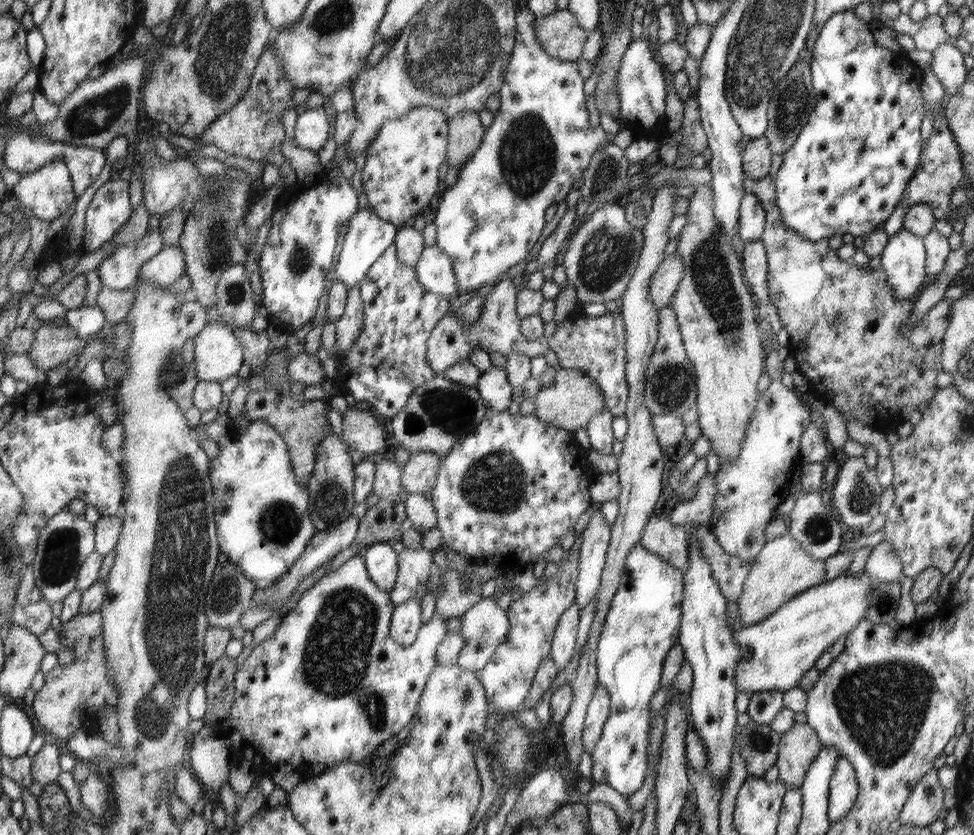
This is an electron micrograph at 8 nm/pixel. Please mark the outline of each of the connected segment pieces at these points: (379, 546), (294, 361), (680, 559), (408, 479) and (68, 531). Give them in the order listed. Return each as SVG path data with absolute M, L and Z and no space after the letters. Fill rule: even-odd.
M377 542L368 546L363 554L366 561L367 571L371 579L381 589L391 592L396 582L396 570L399 570L399 558L390 546L390 542Z
M304 351L290 359L287 373L292 380L306 386L326 385L323 381L326 378L326 372L322 369L322 365L316 353Z
M653 513L639 543L679 568L680 572L686 572L690 568L690 541L687 538L685 526L671 524L666 514Z
M432 452L410 454L402 468L401 485L405 494L429 494L439 478L440 457Z
M70 511L59 512L48 520L38 540L38 551L31 564L35 583L44 598L53 605L60 602L75 589L78 573L89 554L95 551L95 527L85 516Z

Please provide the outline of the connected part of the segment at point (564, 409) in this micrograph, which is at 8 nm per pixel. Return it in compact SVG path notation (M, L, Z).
M579 368L557 370L552 382L542 386L542 390L534 398L536 398L534 416L548 425L568 431L586 429L590 420L600 415L606 408L606 398L599 385L596 385L592 377L586 376Z

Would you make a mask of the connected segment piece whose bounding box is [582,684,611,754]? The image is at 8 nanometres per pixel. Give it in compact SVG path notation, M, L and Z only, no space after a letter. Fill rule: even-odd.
M598 684L587 708L585 723L582 728L583 750L592 754L598 740L600 740L601 732L610 714L610 695L603 687L603 684Z

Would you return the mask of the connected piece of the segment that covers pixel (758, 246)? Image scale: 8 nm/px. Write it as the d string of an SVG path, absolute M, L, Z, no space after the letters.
M761 240L742 244L741 260L744 261L744 276L747 276L748 286L752 289L752 294L756 296L757 302L768 304L769 280L768 266L766 266L766 253L764 243Z

